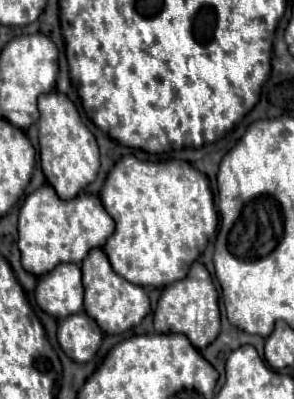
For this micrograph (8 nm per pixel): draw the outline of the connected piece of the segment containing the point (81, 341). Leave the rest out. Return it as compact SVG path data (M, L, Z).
M84 312L68 316L58 324L58 344L74 362L90 362L100 348L102 332Z

